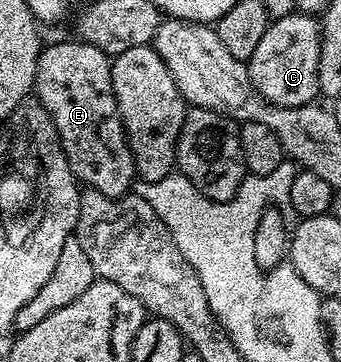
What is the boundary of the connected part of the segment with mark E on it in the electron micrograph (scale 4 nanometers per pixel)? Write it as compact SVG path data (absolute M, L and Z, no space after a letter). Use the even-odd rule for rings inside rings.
M73 39L47 48L45 45L39 51L32 92L44 110L48 110L79 185L100 190L105 196L125 196L135 183L136 173L112 90L112 60L96 46Z

